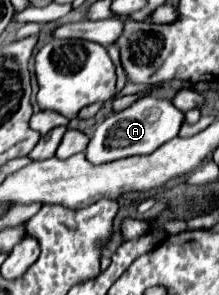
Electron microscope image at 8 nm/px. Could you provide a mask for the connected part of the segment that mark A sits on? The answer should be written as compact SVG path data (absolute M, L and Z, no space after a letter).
M145 96L135 104L131 104L129 108L111 114L109 118L105 118L103 124L97 126L95 134L91 136L85 148L85 158L89 158L91 164L107 164L109 160L121 160L125 156L149 154L179 134L183 118L185 114L177 110L169 100Z

